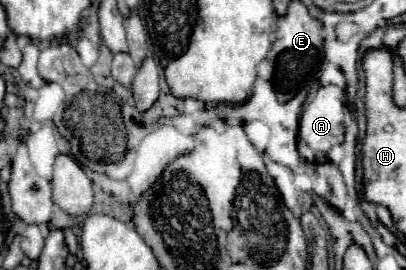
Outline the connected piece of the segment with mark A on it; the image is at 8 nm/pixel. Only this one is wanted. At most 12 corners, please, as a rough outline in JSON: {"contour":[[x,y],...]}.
{"contour":[[337,85],[319,87],[303,107],[299,137],[327,153],[343,141]]}

